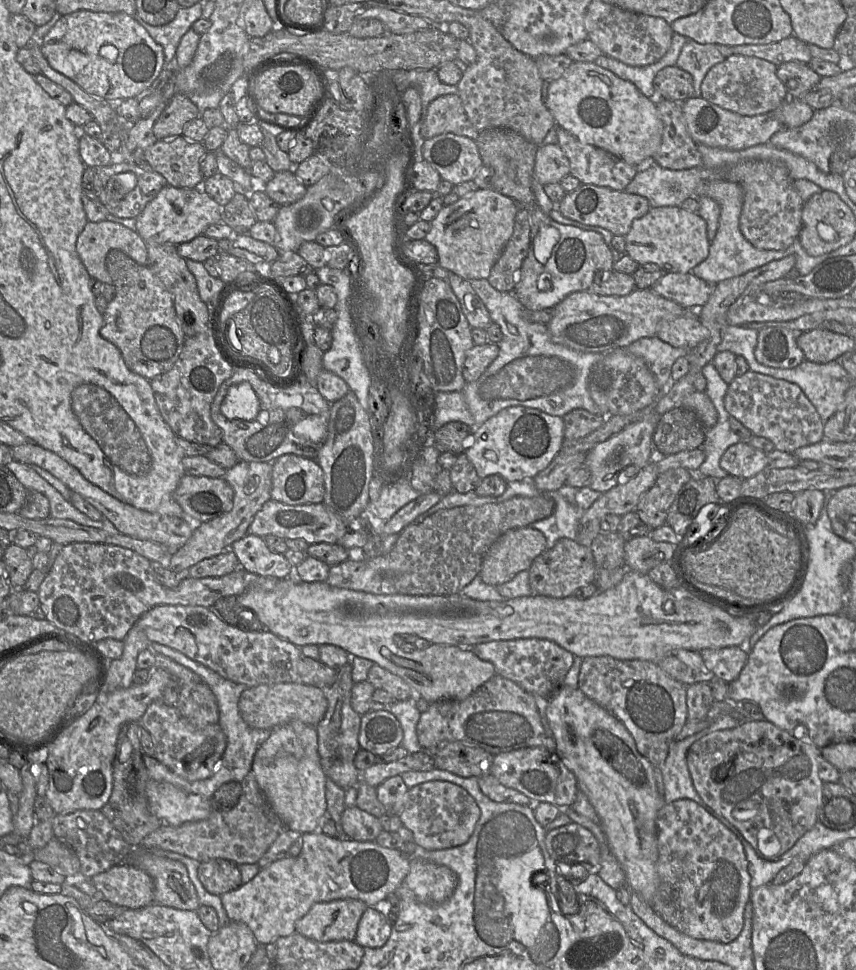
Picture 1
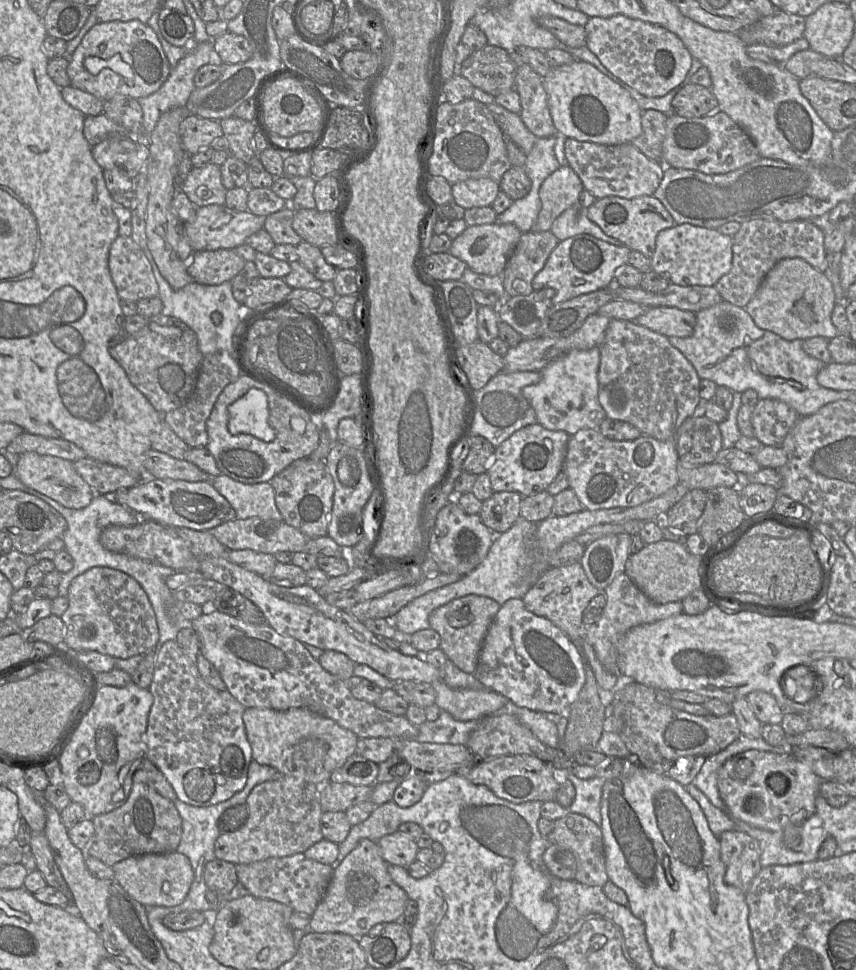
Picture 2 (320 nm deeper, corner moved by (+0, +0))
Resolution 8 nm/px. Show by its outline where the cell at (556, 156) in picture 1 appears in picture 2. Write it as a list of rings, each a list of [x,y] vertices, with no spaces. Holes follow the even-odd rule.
[[[569,165],[560,166],[551,173],[540,186],[541,209],[531,231],[550,231],[562,212],[579,205],[579,196],[583,190],[582,181]]]

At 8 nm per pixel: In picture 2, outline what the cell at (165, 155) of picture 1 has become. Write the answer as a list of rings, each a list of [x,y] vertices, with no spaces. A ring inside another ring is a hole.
[[[212,162],[193,167],[178,189],[198,207],[225,205],[228,190],[223,185],[220,166]]]

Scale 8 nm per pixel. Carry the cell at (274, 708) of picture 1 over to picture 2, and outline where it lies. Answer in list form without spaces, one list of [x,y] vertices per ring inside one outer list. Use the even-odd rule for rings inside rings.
[[[250,707],[244,710],[243,721],[254,760],[262,765],[274,767],[284,776],[293,776],[316,786],[328,782],[332,773],[356,753],[358,737],[352,731],[307,708],[292,707],[287,710],[274,710]]]

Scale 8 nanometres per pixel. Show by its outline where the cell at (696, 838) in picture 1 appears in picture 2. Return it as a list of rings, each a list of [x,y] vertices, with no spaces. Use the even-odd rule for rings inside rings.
[[[736,830],[725,831],[719,837],[720,855],[725,865],[725,882],[747,892],[761,871],[760,846],[757,840]]]

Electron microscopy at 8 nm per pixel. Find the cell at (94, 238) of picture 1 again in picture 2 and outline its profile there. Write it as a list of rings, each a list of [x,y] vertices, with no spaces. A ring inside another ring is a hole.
[[[118,236],[109,251],[109,270],[120,299],[137,302],[158,296],[158,284],[142,248],[131,236]]]

